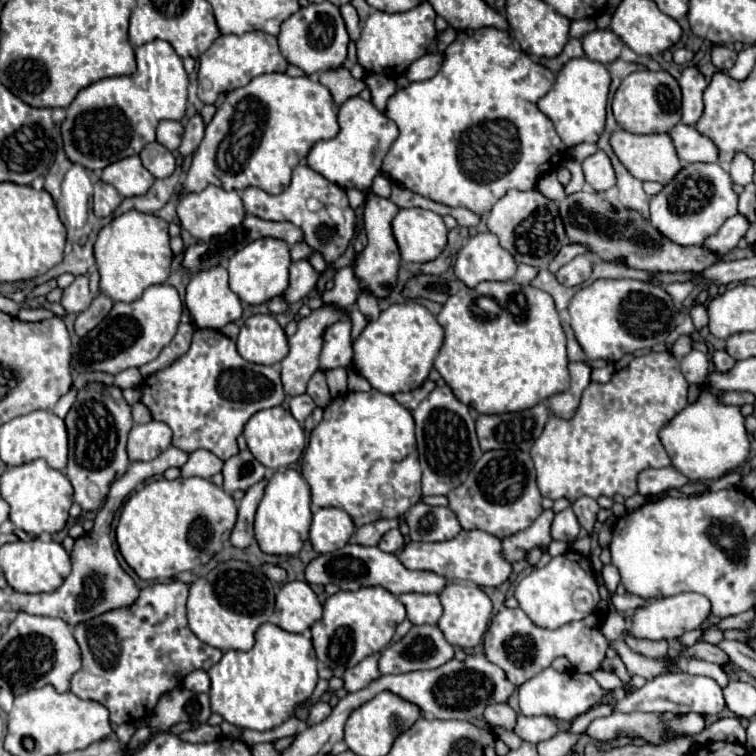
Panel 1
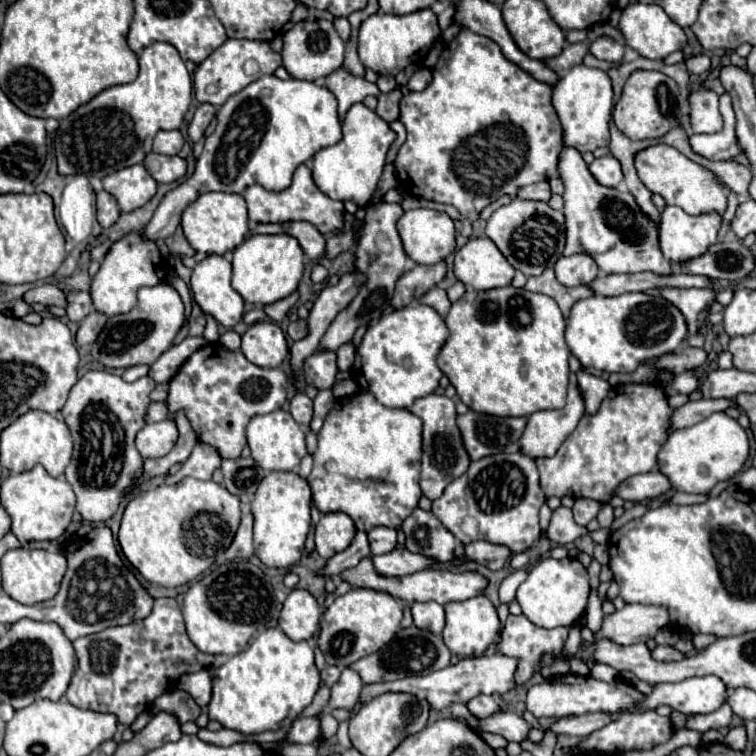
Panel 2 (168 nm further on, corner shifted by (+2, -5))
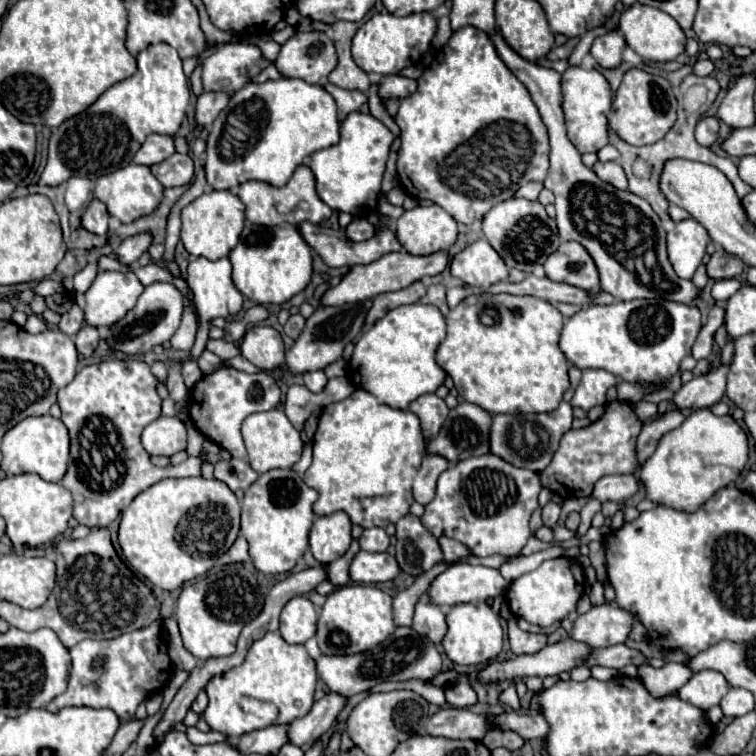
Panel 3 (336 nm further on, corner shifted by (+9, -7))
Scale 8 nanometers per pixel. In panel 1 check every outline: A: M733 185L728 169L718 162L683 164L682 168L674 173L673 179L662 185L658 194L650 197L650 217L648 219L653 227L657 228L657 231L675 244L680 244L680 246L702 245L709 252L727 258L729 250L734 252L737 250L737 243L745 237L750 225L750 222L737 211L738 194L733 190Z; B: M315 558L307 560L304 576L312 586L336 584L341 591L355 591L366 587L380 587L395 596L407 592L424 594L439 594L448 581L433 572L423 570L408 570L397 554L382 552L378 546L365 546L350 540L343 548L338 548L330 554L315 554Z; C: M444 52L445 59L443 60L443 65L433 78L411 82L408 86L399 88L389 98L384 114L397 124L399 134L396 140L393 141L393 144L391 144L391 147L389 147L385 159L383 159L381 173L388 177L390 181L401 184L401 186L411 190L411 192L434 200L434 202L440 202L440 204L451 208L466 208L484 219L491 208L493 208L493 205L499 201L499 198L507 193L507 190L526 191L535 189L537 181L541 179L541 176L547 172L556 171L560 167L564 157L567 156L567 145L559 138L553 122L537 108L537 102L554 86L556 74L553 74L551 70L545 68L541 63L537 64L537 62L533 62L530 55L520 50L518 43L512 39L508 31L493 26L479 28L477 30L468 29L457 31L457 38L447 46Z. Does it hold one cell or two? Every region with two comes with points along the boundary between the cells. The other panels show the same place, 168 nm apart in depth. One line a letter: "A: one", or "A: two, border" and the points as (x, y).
A: two, border (738, 213), (735, 213), (717, 231), (709, 235), (702, 242), (702, 245)
B: one
C: one

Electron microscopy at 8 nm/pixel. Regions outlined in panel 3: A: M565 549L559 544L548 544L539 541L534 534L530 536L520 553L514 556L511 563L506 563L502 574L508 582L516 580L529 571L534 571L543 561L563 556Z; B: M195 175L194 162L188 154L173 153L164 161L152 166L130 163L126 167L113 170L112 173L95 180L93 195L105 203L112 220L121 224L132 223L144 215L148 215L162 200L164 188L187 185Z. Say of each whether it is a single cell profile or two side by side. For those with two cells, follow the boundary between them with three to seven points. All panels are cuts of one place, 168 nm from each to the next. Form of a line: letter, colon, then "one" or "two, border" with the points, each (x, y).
A: two, border (552, 545), (530, 554), (514, 557)
B: two, border (149, 166), (149, 170), (164, 187)

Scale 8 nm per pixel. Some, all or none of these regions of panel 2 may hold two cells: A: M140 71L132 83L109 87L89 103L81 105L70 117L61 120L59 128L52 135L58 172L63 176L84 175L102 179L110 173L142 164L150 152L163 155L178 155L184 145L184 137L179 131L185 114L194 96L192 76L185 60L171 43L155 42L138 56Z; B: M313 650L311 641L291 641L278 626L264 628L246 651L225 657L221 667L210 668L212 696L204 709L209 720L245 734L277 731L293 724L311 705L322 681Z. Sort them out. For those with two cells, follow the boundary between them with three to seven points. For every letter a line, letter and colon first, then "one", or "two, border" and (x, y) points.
A: two, border (178, 130), (161, 129), (152, 140), (152, 151)
B: one

